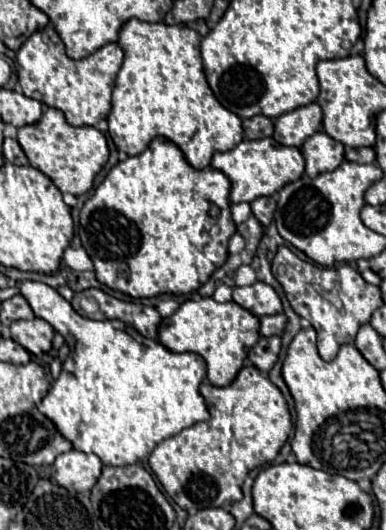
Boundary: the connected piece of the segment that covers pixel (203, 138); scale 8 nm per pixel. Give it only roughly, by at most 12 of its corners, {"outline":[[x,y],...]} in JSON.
{"outline":[[131,18],[107,116],[117,150],[163,136],[203,170],[243,140],[207,86],[205,22]]}

